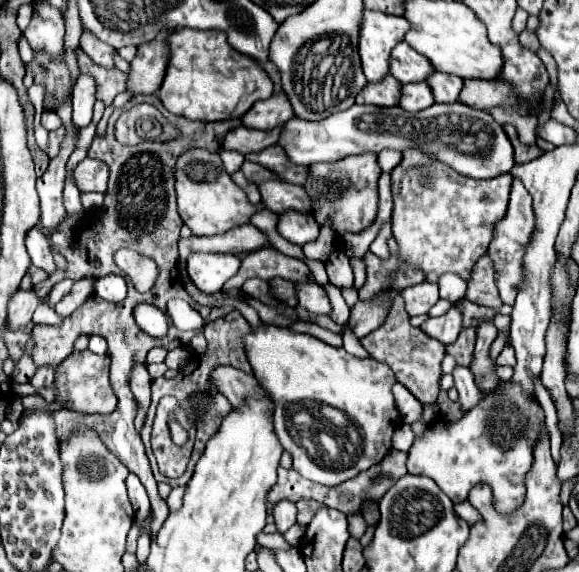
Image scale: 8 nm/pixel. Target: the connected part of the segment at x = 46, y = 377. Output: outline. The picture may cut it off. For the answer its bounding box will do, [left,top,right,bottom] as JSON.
[31,368,55,394]

